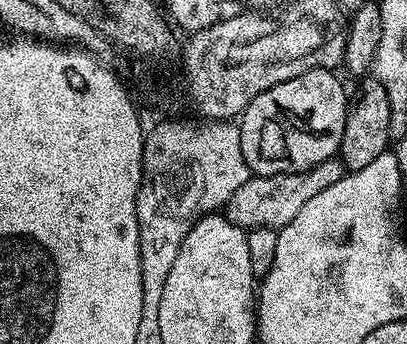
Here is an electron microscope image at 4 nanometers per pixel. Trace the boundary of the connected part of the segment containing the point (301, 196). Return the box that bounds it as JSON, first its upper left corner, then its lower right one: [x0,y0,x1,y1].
[225,157,344,231]

